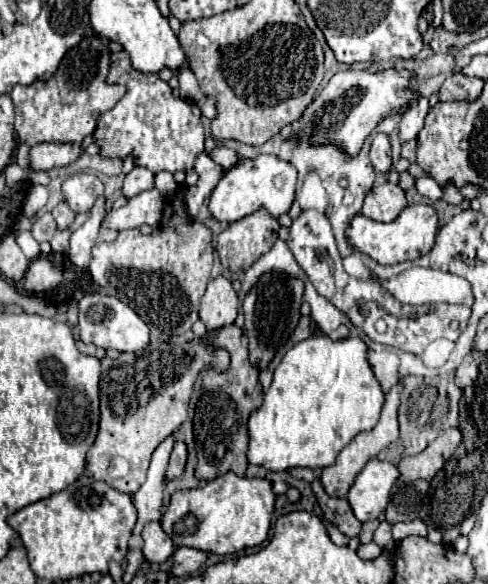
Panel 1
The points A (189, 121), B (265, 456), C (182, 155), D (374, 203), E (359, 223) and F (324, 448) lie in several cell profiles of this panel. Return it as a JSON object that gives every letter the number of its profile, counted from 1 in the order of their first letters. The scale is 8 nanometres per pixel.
{"A":1,"B":2,"C":1,"D":3,"E":4,"F":2}

